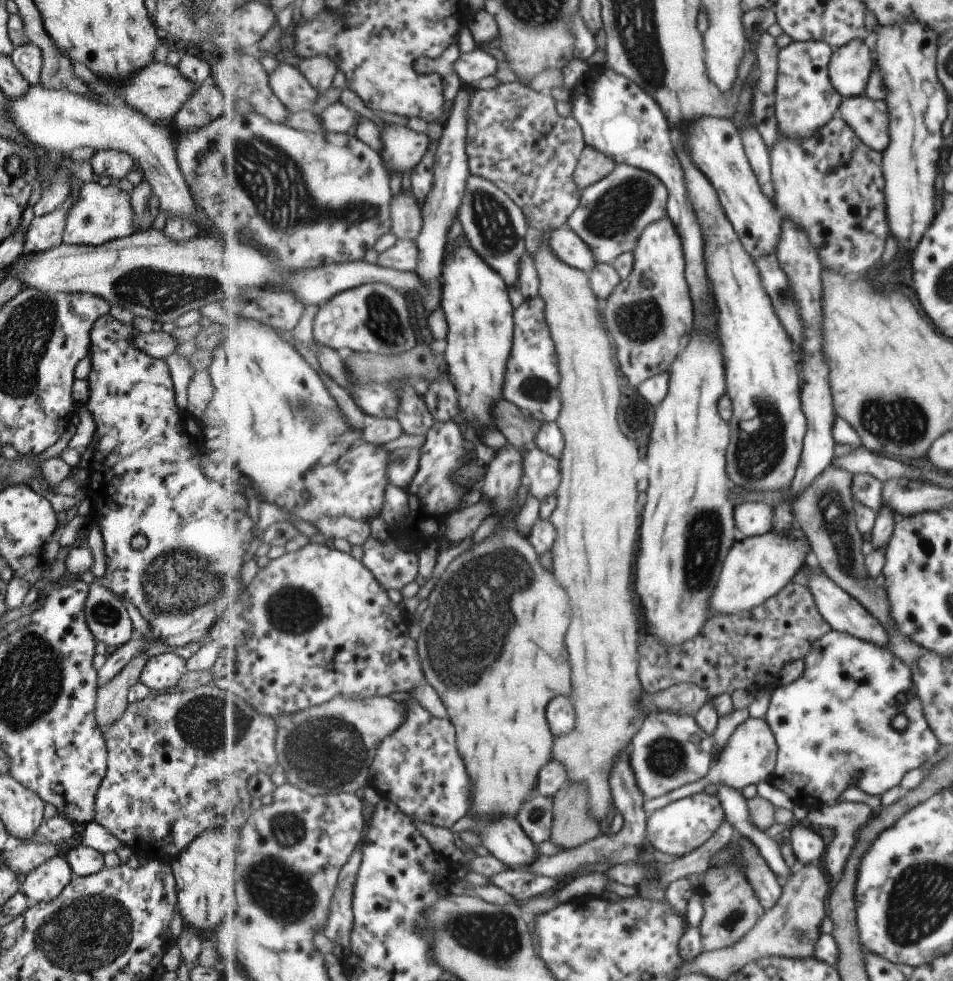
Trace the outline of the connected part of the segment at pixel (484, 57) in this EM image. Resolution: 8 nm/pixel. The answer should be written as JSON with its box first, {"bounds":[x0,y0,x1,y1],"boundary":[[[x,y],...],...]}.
{"bounds":[455,47,504,86],"boundary":[[[477,47],[474,51],[461,53],[461,58],[455,62],[455,70],[465,85],[476,86],[481,78],[495,76],[504,64],[488,54],[487,50]]]}

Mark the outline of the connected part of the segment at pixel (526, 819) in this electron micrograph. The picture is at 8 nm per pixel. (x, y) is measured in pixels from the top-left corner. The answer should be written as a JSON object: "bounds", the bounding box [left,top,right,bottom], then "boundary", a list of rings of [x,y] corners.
{"bounds":[516,793,554,845],"boundary":[[[535,793],[520,808],[516,818],[536,845],[551,841],[554,825],[554,799]]]}

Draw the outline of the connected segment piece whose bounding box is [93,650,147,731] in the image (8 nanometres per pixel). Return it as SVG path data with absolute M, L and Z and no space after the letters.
M141 650L113 676L113 680L109 680L107 684L97 684L93 714L95 714L99 731L105 730L109 724L121 718L128 704L126 702L127 690L139 681L145 662L147 662L147 655L144 650Z

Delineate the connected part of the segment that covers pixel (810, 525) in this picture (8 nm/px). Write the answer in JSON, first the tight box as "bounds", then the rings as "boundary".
{"bounds":[793,465,925,670],"boundary":[[[831,465],[824,474],[809,486],[805,494],[793,500],[793,514],[797,518],[799,528],[805,531],[812,551],[818,559],[819,567],[826,575],[845,589],[851,596],[856,597],[869,609],[869,612],[883,624],[889,633],[889,650],[899,657],[911,670],[919,656],[925,651],[915,644],[909,637],[903,636],[895,630],[893,620],[889,618],[889,594],[885,585],[877,586],[875,578],[867,572],[866,557],[861,552],[864,536],[858,527],[854,495],[852,494],[854,474],[843,468],[835,468]]]}

